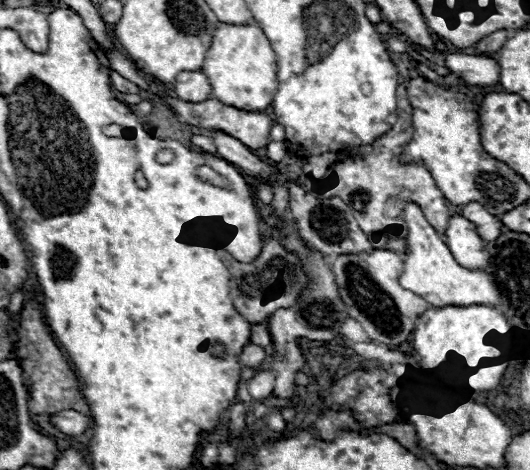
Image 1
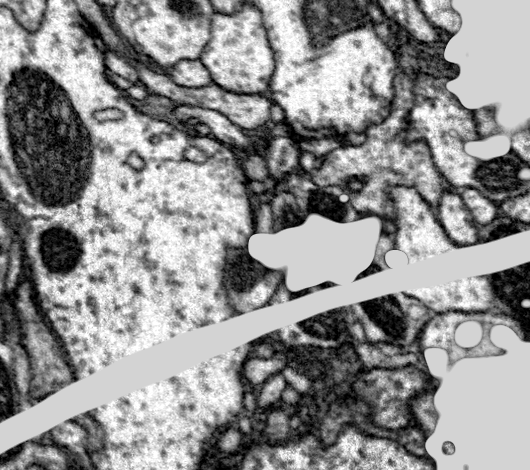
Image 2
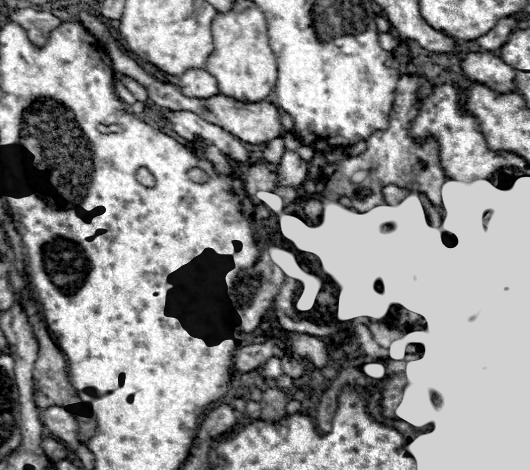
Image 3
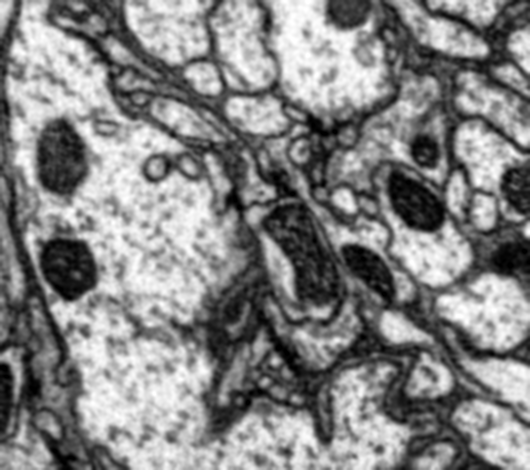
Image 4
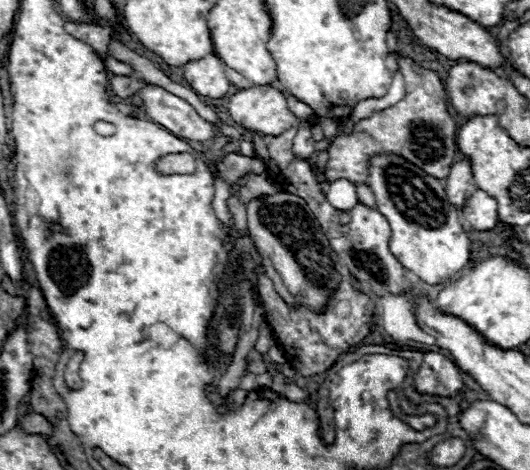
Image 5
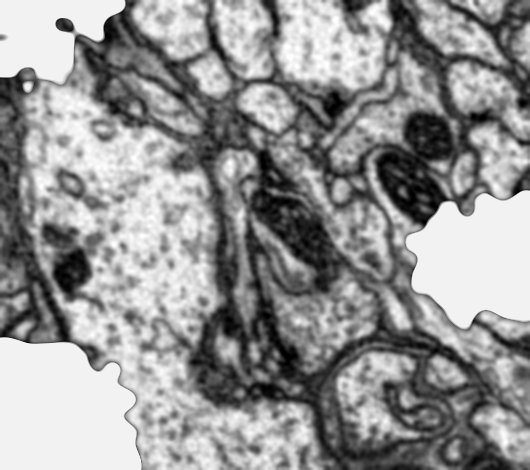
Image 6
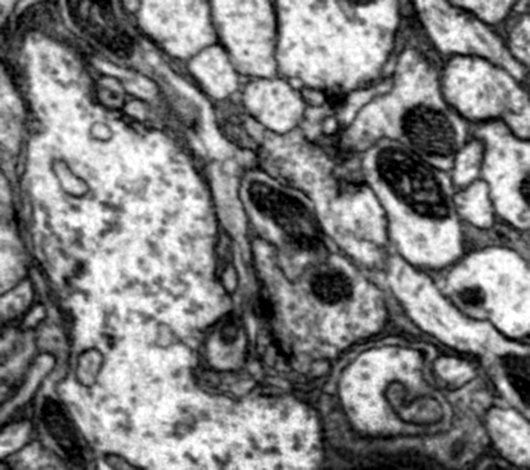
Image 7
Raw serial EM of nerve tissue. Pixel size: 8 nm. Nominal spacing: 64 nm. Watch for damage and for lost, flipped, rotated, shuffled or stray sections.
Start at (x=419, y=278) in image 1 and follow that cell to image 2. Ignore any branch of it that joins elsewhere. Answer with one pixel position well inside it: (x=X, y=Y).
(x=423, y=251)

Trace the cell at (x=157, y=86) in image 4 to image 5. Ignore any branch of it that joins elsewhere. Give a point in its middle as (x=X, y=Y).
(x=125, y=86)

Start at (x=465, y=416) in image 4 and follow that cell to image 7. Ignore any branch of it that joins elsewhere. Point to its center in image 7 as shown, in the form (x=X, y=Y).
(x=512, y=437)

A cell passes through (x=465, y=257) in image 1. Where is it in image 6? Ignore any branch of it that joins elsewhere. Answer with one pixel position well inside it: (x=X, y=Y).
(x=462, y=178)

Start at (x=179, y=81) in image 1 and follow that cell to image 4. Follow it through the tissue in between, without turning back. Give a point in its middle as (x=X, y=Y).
(x=204, y=77)

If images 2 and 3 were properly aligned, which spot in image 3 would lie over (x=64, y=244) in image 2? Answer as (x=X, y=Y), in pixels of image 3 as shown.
(x=69, y=256)

